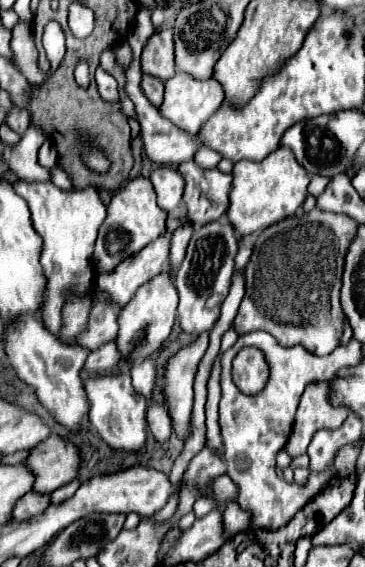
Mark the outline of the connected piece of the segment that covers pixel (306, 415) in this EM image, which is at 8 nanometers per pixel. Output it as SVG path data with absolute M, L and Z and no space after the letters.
M327 381L314 382L304 391L296 411L296 423L292 435L284 447L292 459L306 453L306 447L316 431L324 427L326 429L340 427L348 417L344 409L332 409L328 401L329 393L330 384Z

